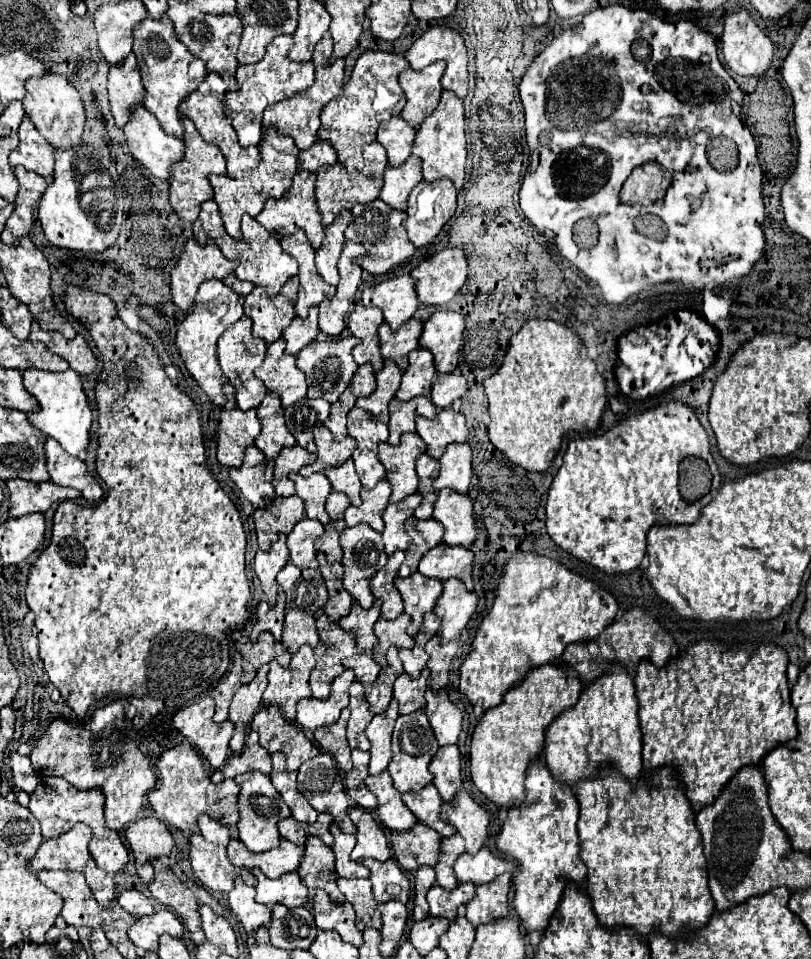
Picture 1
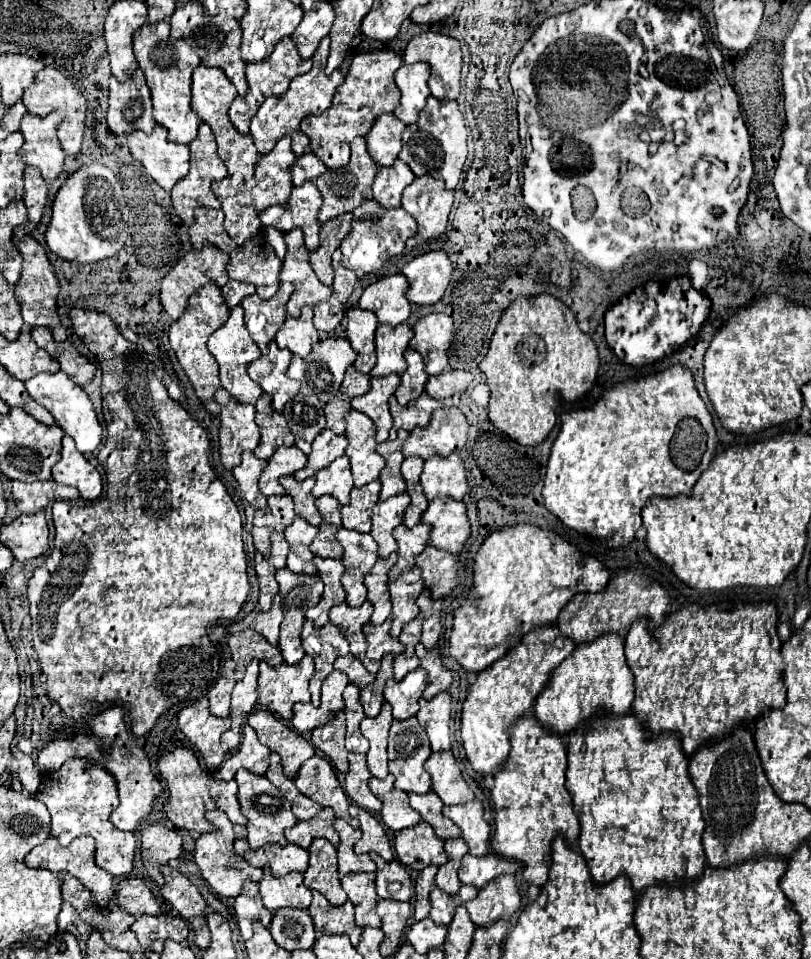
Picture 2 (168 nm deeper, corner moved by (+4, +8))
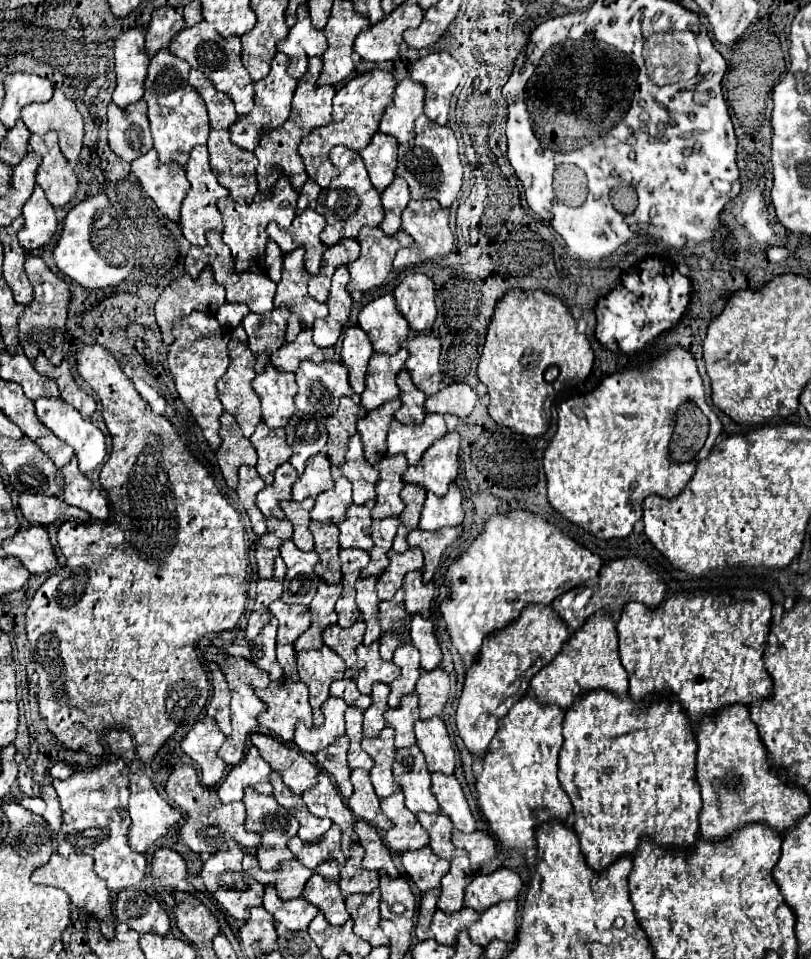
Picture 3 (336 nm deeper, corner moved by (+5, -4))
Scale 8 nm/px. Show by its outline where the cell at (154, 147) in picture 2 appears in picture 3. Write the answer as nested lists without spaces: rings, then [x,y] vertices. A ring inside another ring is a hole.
[[[152,148],[148,154],[132,162],[132,172],[140,180],[146,194],[156,202],[160,212],[164,212],[164,216],[172,222],[178,222],[180,204],[190,190],[184,166],[160,162],[156,150]]]

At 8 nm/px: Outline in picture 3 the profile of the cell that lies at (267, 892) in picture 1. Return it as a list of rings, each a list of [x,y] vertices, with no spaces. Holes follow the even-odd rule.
[[[266,884],[262,906],[272,914],[274,926],[282,926],[286,930],[306,930],[310,920],[318,914],[318,908],[308,904],[304,898],[280,900],[272,884]]]

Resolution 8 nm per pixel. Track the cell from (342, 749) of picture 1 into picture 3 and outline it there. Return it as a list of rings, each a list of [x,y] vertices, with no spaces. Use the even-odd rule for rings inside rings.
[[[338,736],[334,744],[314,754],[318,766],[334,780],[342,796],[352,796],[352,784],[350,784],[350,766],[346,764],[346,752],[348,752],[348,736]]]

